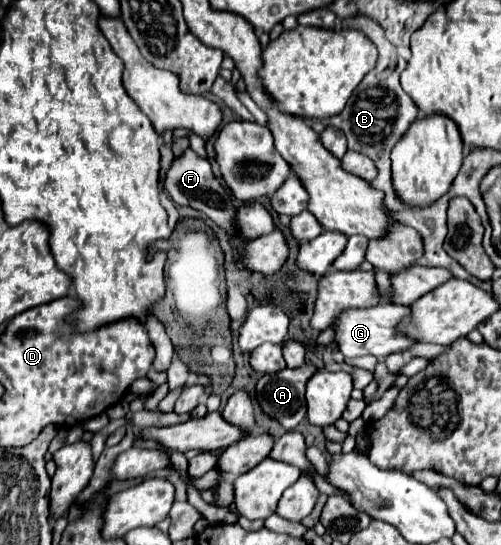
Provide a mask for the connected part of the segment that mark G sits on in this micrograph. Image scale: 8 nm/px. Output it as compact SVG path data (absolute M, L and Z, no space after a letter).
M382 303L382 305L370 307L370 309L348 309L334 323L334 327L336 327L336 339L334 341L338 343L340 353L344 357L360 357L360 355L388 357L390 353L406 351L418 343L412 337L406 337L398 329L400 321L404 321L408 315L410 315L410 307L402 307L402 305L394 305L394 303Z

